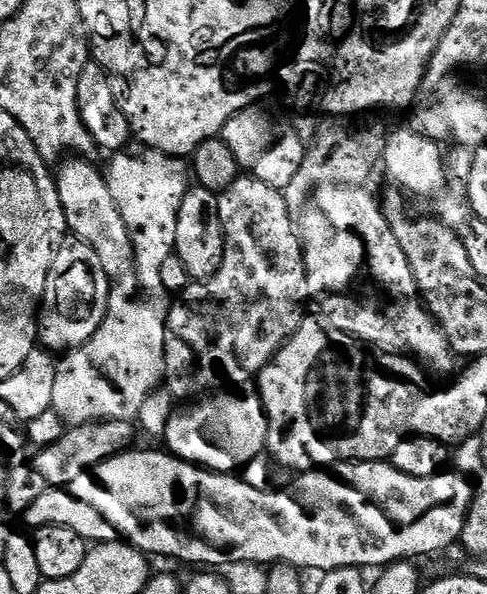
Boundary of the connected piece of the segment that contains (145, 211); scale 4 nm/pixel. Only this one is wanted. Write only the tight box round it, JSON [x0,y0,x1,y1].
[51,152,189,428]

